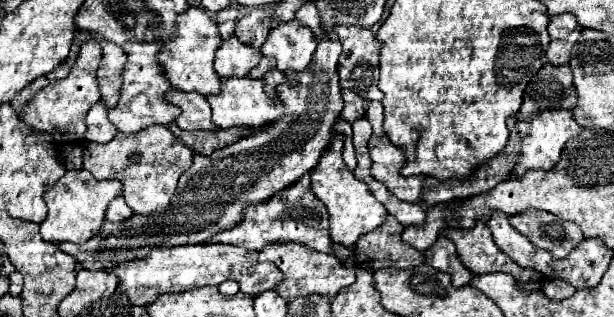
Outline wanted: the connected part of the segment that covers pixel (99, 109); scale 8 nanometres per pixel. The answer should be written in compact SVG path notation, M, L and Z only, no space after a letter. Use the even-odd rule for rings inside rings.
M102 102L94 104L88 112L88 118L86 118L86 124L88 124L88 130L84 134L84 138L88 142L96 142L96 144L106 144L114 138L114 134L118 132L114 128L114 124L106 118L108 116L108 110L104 108Z

